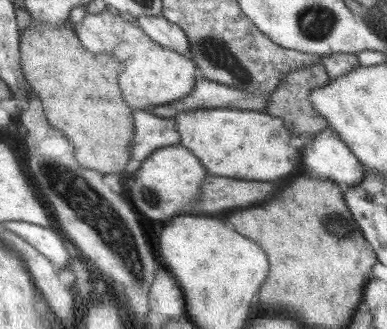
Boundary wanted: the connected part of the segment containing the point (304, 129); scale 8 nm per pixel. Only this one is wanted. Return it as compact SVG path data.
M321 63L311 64L295 71L291 70L288 74L284 75L280 85L268 95L265 113L284 119L285 123L295 127L297 135L311 135L313 137L321 130L329 127L328 120L321 116L312 106L312 89L324 86L329 80L328 72Z

